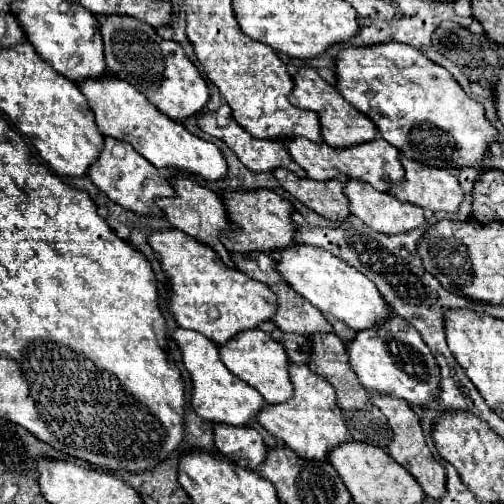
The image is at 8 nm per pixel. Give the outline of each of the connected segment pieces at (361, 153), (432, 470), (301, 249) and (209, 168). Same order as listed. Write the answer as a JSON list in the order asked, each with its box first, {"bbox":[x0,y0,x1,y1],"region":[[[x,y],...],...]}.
[{"bbox":[282,135,404,191],"region":[[[376,135],[376,141],[368,141],[368,145],[356,145],[356,149],[332,149],[326,143],[314,143],[304,137],[288,137],[282,143],[288,149],[290,157],[306,171],[306,175],[316,181],[328,181],[338,173],[344,173],[346,177],[370,183],[376,191],[388,191],[388,187],[404,179],[398,149],[394,145],[388,145],[388,141],[384,141],[380,135]]]},{"bbox":[370,393,446,499],"region":[[[370,393],[370,401],[386,415],[388,423],[390,423],[390,429],[394,431],[394,437],[392,441],[388,443],[388,453],[404,467],[408,469],[408,473],[412,473],[412,477],[420,483],[420,487],[424,489],[424,493],[432,499],[438,499],[444,495],[446,491],[446,469],[432,457],[428,445],[426,445],[426,439],[424,439],[424,433],[422,433],[422,427],[420,427],[420,421],[416,417],[416,413],[410,409],[410,405],[406,401],[400,401],[398,397],[384,397],[378,395],[378,393]]]},{"bbox":[276,243,390,331],"region":[[[292,243],[290,247],[278,251],[276,269],[278,269],[280,277],[298,295],[308,299],[320,311],[332,313],[334,317],[344,321],[354,331],[362,331],[362,329],[380,325],[390,315],[390,309],[388,309],[384,297],[376,291],[376,285],[372,285],[372,281],[366,275],[362,275],[360,271],[356,271],[342,259],[334,257],[326,249],[320,249],[320,247],[314,247],[308,243]]]},{"bbox":[78,73,226,181],"region":[[[106,73],[104,79],[84,81],[78,83],[78,87],[96,115],[100,133],[130,143],[154,167],[200,175],[206,181],[216,181],[226,175],[226,159],[214,143],[192,135],[182,123],[162,115],[160,109],[156,109],[156,105],[152,105],[138,89],[132,89],[132,85],[120,81],[116,75]]]}]

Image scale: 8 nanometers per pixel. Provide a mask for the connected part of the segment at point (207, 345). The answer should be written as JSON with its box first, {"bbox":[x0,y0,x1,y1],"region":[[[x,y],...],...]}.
{"bbox":[172,327,266,427],"region":[[[178,327],[178,329],[174,329],[172,339],[178,343],[180,353],[182,353],[182,363],[190,373],[190,379],[192,379],[190,405],[198,417],[214,421],[214,423],[228,423],[234,427],[244,427],[266,405],[262,401],[262,395],[256,389],[252,389],[242,379],[234,377],[224,367],[224,363],[220,361],[220,355],[218,355],[218,347],[208,337],[196,333],[196,331]]]}

